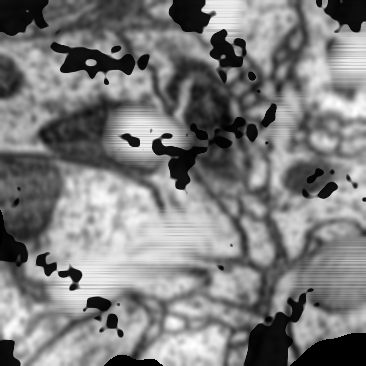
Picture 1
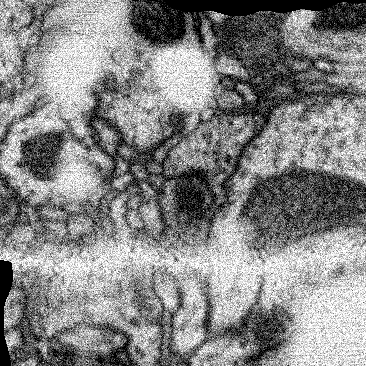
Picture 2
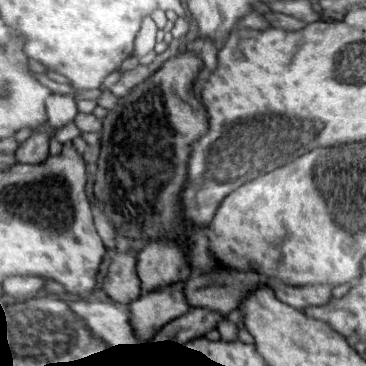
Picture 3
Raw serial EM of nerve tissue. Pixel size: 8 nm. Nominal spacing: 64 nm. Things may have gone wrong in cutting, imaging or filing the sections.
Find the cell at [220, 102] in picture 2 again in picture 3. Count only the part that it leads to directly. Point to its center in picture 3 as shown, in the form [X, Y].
[180, 27]

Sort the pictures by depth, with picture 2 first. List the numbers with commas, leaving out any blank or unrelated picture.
2, 1, 3

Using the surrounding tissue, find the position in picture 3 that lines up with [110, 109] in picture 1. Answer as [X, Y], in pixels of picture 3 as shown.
[260, 117]

